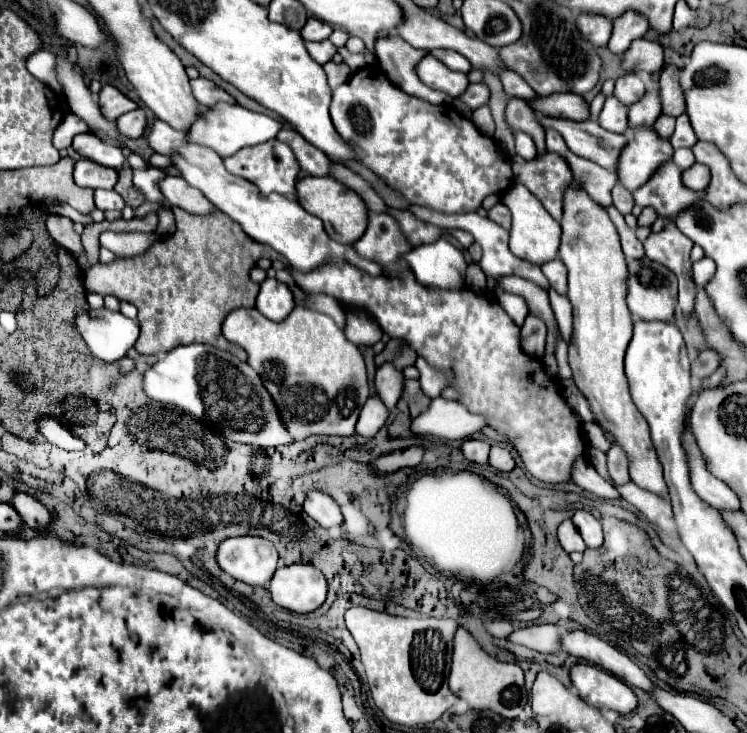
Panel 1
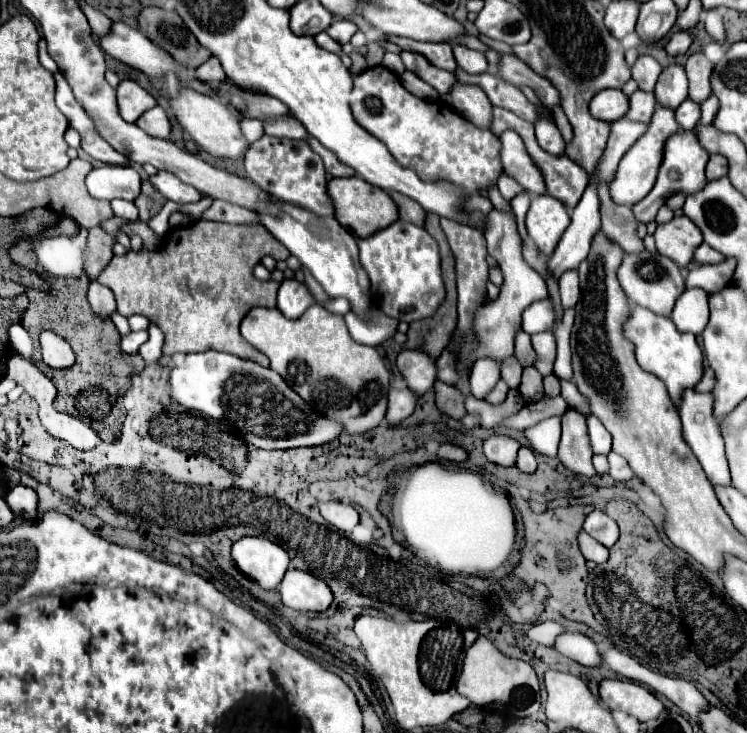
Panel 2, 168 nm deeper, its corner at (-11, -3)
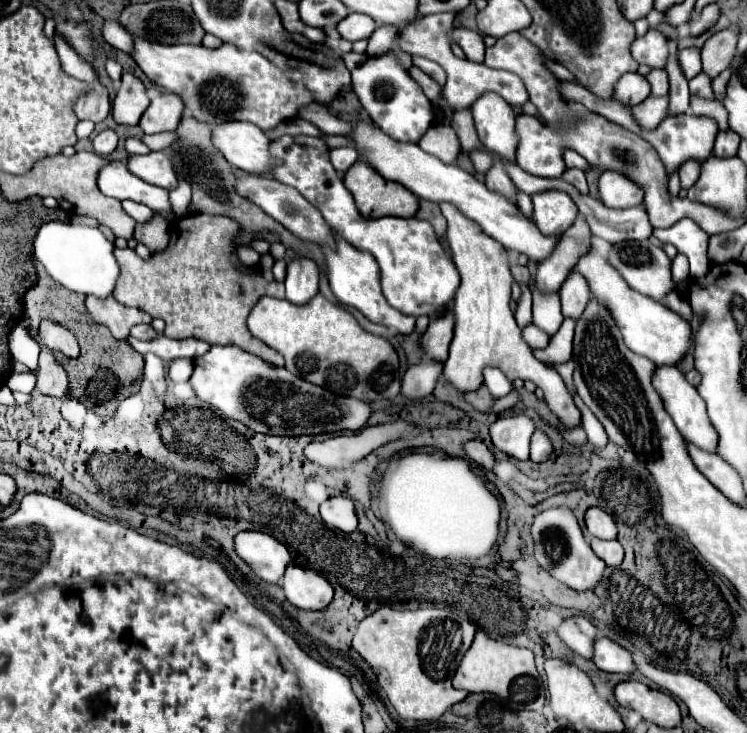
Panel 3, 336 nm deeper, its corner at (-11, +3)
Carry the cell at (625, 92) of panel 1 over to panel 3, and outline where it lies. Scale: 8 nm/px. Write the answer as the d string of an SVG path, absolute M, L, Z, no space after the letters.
M649 29L643 37L631 43L631 55L639 65L647 65L651 69L663 69L669 57L667 39L657 29Z

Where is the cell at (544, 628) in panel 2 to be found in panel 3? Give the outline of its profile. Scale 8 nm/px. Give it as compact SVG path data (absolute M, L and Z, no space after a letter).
M567 617L559 623L555 633L561 637L561 641L571 647L575 653L583 657L591 657L591 645L595 637L599 637L597 629L591 625L589 619L585 617Z

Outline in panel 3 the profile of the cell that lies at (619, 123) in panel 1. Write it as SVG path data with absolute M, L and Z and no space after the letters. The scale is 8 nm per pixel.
M655 69L647 75L647 81L651 85L651 97L661 97L669 93L669 81L665 69Z

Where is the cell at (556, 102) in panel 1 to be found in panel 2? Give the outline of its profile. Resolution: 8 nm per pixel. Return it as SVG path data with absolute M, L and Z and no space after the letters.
M603 89L591 101L591 115L603 121L615 121L625 117L629 111L629 97L621 89Z

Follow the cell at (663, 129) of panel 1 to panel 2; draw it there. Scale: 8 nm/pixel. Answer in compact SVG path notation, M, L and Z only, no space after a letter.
M685 99L677 107L675 115L677 115L677 123L681 125L681 129L693 129L695 123L701 119L701 105L695 103L693 99Z

